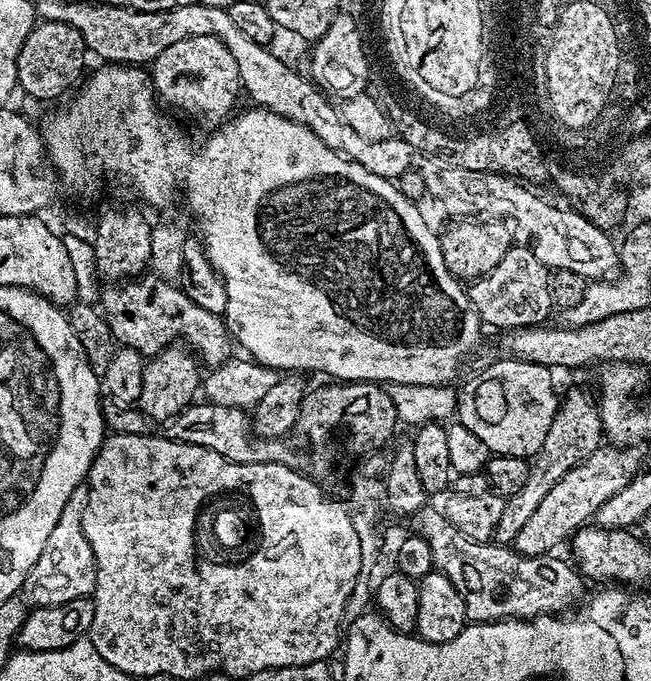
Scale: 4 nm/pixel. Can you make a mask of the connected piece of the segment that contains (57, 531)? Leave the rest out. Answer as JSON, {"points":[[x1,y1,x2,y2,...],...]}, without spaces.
{"points":[[70,502,58,514,58,522,54,522,54,530,50,530,42,554,38,554,38,562,34,562,30,574,26,574,22,596,32,608,58,606,62,602,74,602,74,598,91,597,96,588,94,550,90,550,90,542,86,542,80,510,79,503]]}

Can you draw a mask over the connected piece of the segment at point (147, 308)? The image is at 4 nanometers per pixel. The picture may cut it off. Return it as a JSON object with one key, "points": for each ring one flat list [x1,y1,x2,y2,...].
{"points":[[145,274,116,282,101,291,99,303,117,345,133,348,145,358,154,357,163,348,171,348,177,342,183,342,195,353,199,363,209,369,227,364,233,359,234,337,223,315,216,315,190,302,184,289,173,281]]}

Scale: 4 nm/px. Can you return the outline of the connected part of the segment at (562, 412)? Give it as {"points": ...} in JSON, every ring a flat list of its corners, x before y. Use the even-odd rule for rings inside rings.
{"points":[[572,388,568,393,563,393,562,399,557,403,554,422,550,422,550,430,546,434,546,442,542,442,542,450,531,457,526,486,518,490,518,494,507,497,502,510,502,519,496,527,495,543,505,546,515,545,518,530,534,514,535,508,550,494,554,487,566,474,566,470,574,470,578,462,590,458,594,450,598,450,604,436,604,428,600,424,600,405,597,397,592,396,584,388]]}

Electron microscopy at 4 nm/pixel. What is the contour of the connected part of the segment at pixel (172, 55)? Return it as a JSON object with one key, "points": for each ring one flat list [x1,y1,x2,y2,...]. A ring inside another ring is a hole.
{"points":[[191,36,182,38,182,42,174,42,174,46,166,46,166,50,152,61,150,75,152,87,165,105,181,108,186,115,205,120,211,126,229,119,236,95,242,92,234,54,230,54,224,43,213,36]]}

